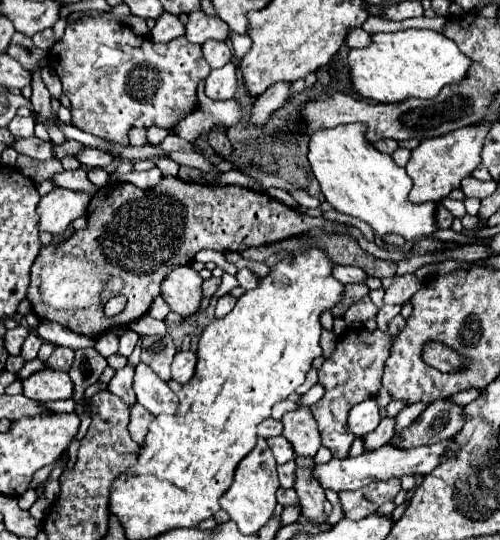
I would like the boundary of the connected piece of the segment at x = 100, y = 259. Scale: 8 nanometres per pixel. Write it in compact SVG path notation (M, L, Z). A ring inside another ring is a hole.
M162 177L162 181L152 189L140 189L132 183L114 183L98 189L98 193L92 197L88 205L88 227L84 231L76 231L70 239L66 239L58 247L50 245L40 249L40 257L32 265L32 281L26 299L30 299L30 303L34 305L32 309L40 319L56 321L78 335L98 337L110 331L112 327L128 327L132 321L148 313L152 301L160 295L162 277L166 277L166 273L170 273L172 267L186 263L190 265L200 249L240 253L246 247L276 243L292 235L306 233L312 227L324 227L328 233L350 233L352 237L358 239L358 243L364 249L368 249L368 253L380 259L398 261L404 255L404 253L384 253L380 247L376 247L376 243L368 243L356 227L348 225L348 229L344 229L344 225L320 221L320 217L300 215L298 211L286 207L278 199L260 191L236 185L208 187L198 183L186 183L180 177ZM112 295L124 295L128 299L128 305L122 313L110 319L104 315L104 303Z

